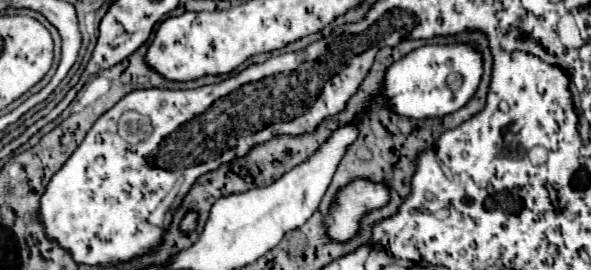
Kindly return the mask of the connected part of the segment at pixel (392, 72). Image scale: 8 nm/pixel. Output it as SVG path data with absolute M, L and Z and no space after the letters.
M426 44L392 62L384 74L382 90L372 98L382 100L384 108L398 116L414 120L442 118L460 110L474 98L482 72L482 54L474 44Z

